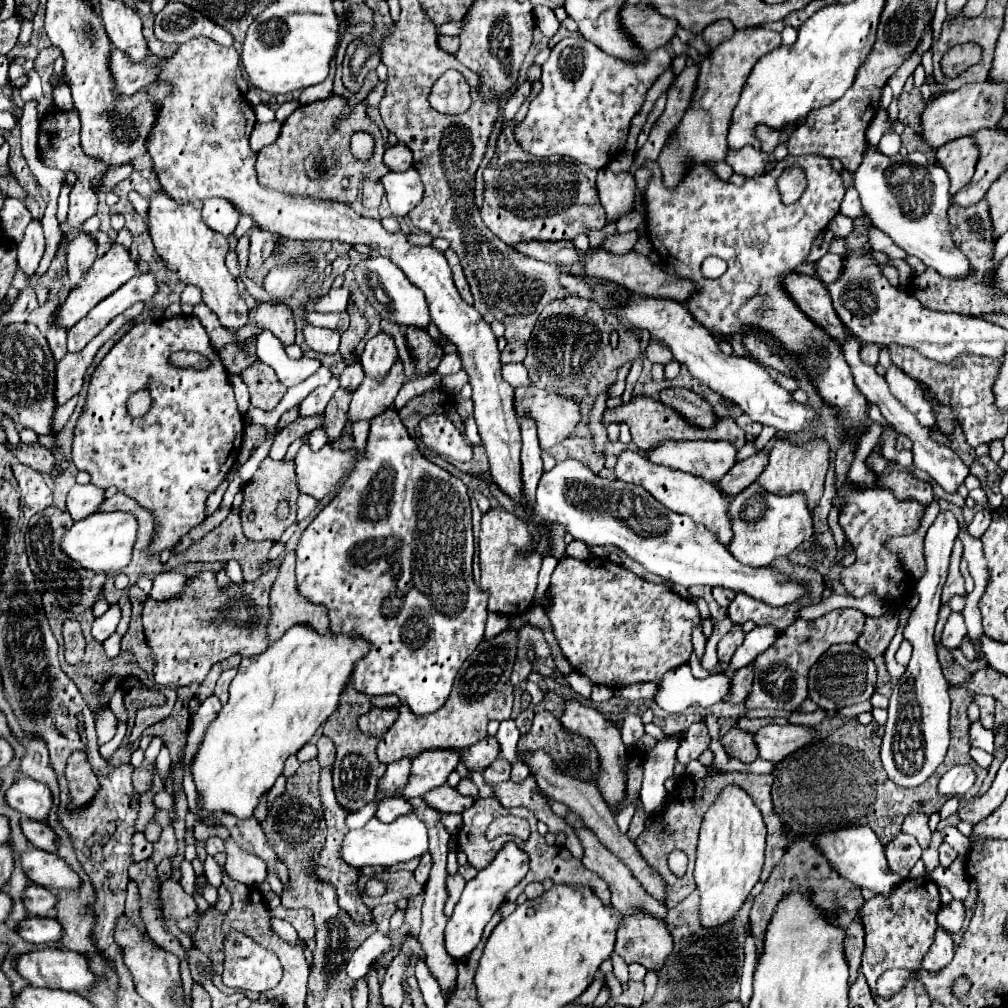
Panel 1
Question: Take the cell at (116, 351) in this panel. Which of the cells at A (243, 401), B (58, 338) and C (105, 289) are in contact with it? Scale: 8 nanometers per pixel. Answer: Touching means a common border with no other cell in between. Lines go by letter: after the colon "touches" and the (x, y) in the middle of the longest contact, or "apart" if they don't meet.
A: touches (234, 396)
B: apart
C: apart

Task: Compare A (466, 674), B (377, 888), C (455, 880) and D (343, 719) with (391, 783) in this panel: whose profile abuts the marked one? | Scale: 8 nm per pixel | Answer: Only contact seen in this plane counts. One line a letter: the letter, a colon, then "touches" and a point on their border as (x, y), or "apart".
A: touches (399, 760)
B: apart
C: apart
D: touches (381, 778)

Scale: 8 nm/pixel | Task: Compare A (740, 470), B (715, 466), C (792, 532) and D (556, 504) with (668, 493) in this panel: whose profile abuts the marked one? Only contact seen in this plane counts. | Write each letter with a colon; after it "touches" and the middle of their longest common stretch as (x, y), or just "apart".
A: touches (722, 492)
B: touches (680, 470)
C: touches (730, 522)
D: touches (672, 509)

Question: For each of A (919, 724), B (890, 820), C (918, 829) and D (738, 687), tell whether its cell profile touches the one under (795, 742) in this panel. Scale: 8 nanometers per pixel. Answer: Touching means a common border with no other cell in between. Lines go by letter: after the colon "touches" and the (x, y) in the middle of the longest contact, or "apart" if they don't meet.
A: apart
B: touches (793, 752)
C: apart
D: apart

